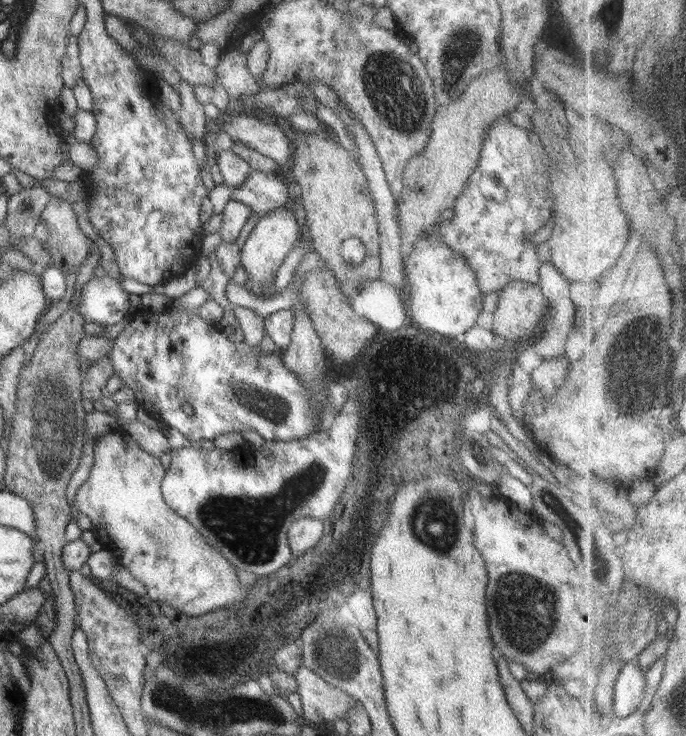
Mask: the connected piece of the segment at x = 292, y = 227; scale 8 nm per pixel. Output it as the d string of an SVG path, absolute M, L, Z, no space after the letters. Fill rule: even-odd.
M278 208L260 218L260 222L254 226L254 230L242 248L241 263L248 273L250 285L268 285L274 281L278 269L286 259L286 256L294 249L300 236L300 226L293 210Z

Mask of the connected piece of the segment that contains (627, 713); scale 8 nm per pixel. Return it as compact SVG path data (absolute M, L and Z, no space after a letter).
M638 658L625 665L616 686L616 714L629 718L640 711L646 700L648 678Z

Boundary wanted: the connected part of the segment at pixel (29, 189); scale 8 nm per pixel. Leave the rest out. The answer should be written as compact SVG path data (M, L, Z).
M42 180L26 182L20 193L9 195L8 216L4 225L14 237L14 244L20 239L32 238L46 204L51 199L50 193L42 187Z

